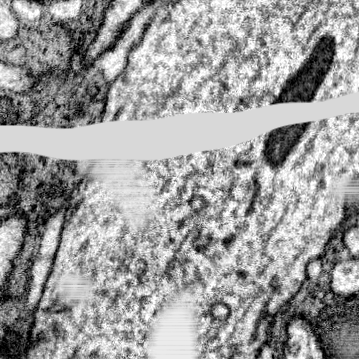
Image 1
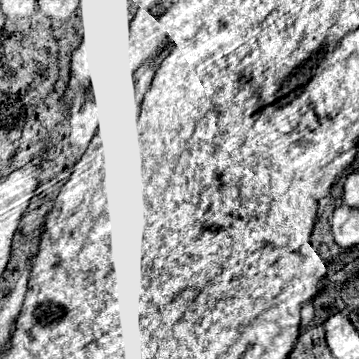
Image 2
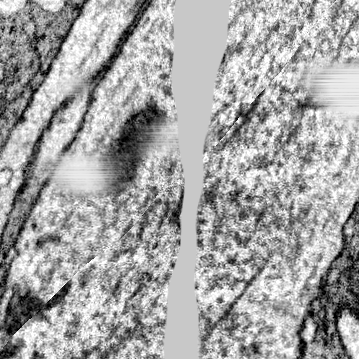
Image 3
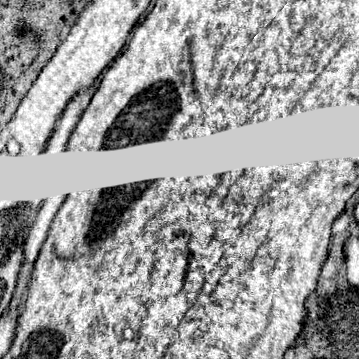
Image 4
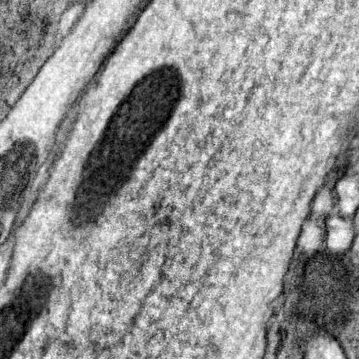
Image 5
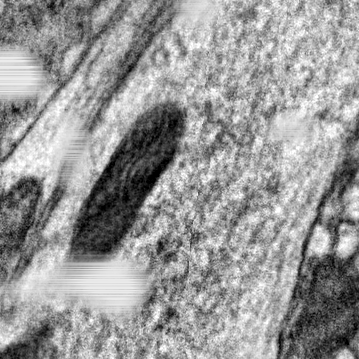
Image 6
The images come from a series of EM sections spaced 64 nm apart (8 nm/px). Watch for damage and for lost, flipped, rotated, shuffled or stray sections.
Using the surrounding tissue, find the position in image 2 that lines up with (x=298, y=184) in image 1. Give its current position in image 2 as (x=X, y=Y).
(x=301, y=131)

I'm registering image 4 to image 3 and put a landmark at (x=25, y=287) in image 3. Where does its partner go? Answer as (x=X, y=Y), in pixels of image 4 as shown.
(x=47, y=315)

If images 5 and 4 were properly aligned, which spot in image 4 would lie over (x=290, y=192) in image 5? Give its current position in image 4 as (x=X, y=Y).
(x=308, y=218)

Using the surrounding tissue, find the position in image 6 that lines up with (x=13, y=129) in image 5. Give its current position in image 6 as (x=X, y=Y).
(x=17, y=167)

